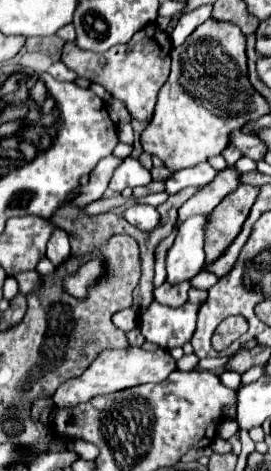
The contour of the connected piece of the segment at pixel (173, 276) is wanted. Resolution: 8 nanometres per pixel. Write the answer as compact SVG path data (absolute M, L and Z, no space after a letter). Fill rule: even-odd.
M207 214L189 216L167 252L167 282L179 284L197 276L205 264L205 230L209 224Z

